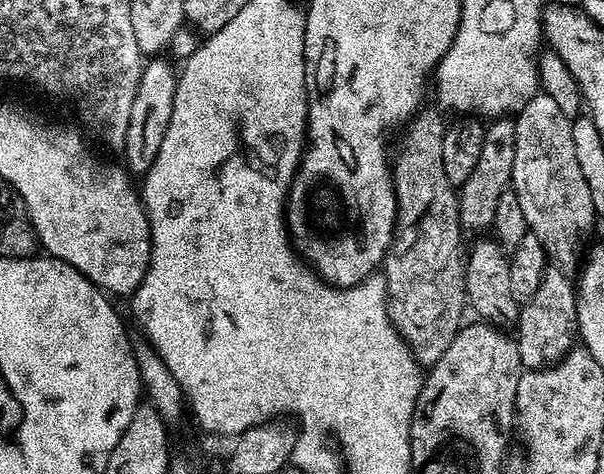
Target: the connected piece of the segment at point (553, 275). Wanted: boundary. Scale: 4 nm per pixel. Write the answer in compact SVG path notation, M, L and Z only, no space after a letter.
M555 265L542 273L542 285L520 308L520 320L514 328L514 338L520 354L520 366L524 369L553 367L571 351L578 339L576 330L576 289L569 274Z

